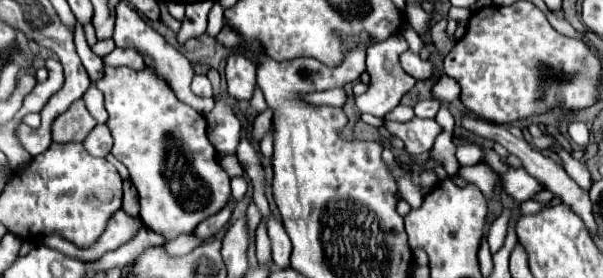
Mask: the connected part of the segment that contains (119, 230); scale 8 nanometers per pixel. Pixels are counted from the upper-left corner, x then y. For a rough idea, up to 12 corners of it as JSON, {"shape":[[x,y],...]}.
{"shape":[[119,209],[91,249],[77,249],[59,235],[43,243],[81,261],[99,259],[131,241],[141,217]]}

